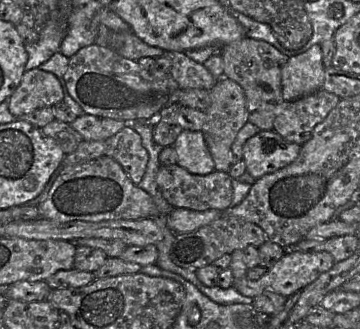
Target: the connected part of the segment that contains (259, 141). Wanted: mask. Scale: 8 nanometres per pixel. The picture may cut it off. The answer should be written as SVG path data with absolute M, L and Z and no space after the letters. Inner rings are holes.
M260 130L242 146L246 171L255 179L292 163L301 146L288 142L274 130Z

